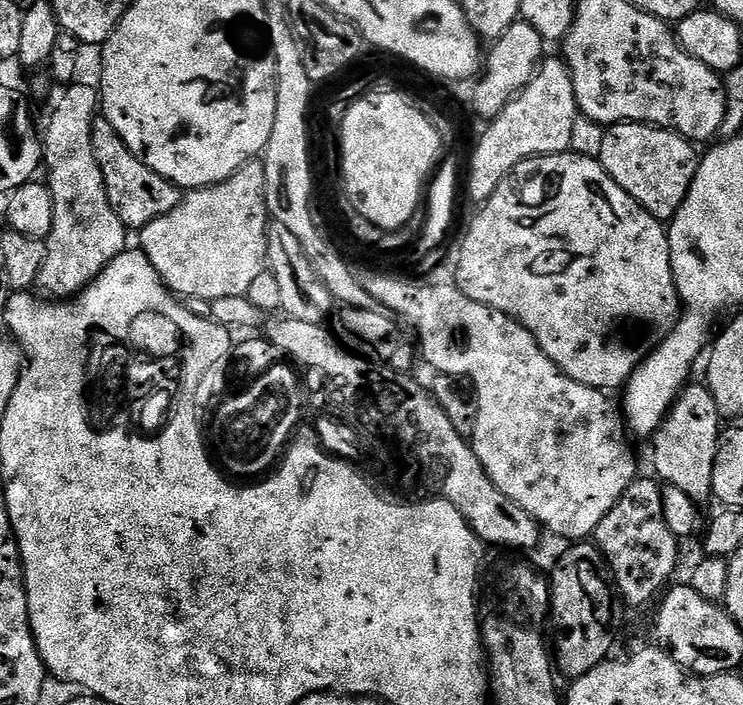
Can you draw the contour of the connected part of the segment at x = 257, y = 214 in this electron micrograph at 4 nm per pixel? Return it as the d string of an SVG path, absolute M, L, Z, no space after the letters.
M259 159L248 161L230 178L208 188L189 191L170 214L139 229L139 247L148 255L154 270L164 280L168 291L177 297L193 296L211 302L218 298L247 296L254 278L266 271L268 262L268 203L266 202L266 170Z

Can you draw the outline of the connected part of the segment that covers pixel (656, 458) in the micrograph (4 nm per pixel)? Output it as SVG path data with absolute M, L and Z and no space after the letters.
M689 383L684 391L676 397L672 403L672 409L668 411L668 417L660 423L660 429L651 437L652 464L656 467L655 475L661 481L678 486L682 494L690 494L690 498L697 502L712 500L712 483L714 482L714 454L718 454L718 442L722 431L722 417L711 396L711 390L703 383Z

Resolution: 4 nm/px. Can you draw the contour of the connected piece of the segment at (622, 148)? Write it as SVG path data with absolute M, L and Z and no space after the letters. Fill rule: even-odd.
M614 124L605 132L598 159L606 174L654 218L672 221L696 177L698 152L692 141L651 124Z

